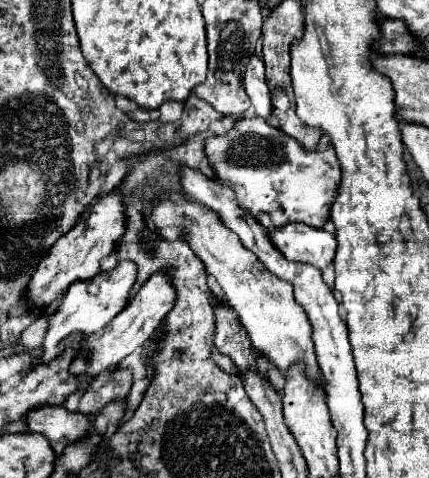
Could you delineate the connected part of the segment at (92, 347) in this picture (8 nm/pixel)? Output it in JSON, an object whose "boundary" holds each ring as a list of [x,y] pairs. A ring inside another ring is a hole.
{"boundary":[[[155,272],[135,294],[135,298],[131,298],[131,302],[125,306],[123,312],[119,312],[115,316],[115,320],[103,328],[103,334],[95,334],[89,336],[87,340],[87,366],[85,366],[85,350],[81,360],[75,360],[71,364],[71,372],[73,374],[87,374],[87,376],[97,376],[99,372],[117,366],[125,356],[129,356],[135,348],[143,346],[143,342],[147,338],[151,338],[155,334],[155,330],[161,326],[163,318],[169,314],[169,310],[173,308],[177,298],[177,290],[171,284],[171,276],[167,272]]]}

